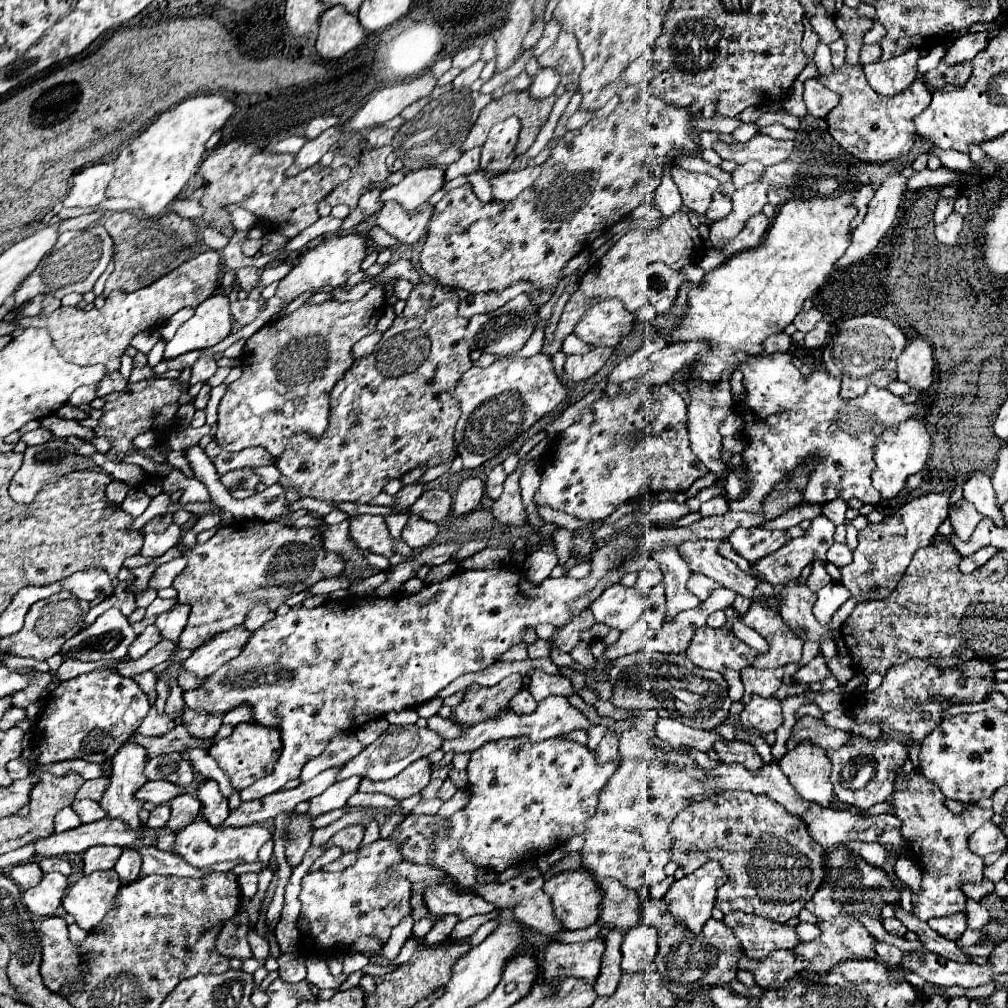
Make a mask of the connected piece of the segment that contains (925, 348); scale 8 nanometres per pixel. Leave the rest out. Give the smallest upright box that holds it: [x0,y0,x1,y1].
[897,337,935,391]

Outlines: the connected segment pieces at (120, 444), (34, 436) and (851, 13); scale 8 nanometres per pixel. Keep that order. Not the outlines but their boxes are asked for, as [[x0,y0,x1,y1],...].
[[93,377,189,463],[23,429,53,445],[835,5,873,65]]

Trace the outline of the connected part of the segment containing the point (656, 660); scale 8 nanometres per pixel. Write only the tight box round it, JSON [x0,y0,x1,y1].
[609,651,733,731]

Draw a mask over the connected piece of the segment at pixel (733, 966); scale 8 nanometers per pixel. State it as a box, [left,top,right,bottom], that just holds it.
[655,919,743,997]

